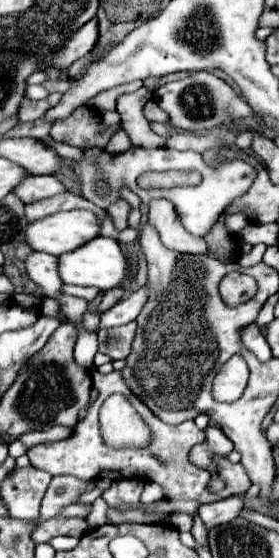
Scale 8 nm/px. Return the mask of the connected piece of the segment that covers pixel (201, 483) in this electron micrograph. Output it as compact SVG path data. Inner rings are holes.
M92 372L92 382L94 388L100 392L100 396L96 398L96 402L90 406L88 416L76 426L76 430L72 432L70 438L62 440L62 442L54 442L48 446L34 446L28 450L30 456L30 464L46 470L54 476L60 474L72 474L76 478L82 480L90 480L90 478L112 478L112 480L124 480L124 478L142 478L142 480L152 480L162 484L168 490L168 498L172 500L198 500L200 504L210 504L216 500L224 500L228 496L234 494L244 494L250 488L250 478L244 470L242 464L232 464L226 458L216 458L218 462L218 476L226 482L226 486L220 492L212 492L210 490L210 480L212 474L206 470L200 470L196 466L192 466L188 462L188 452L194 444L204 440L204 432L196 428L194 420L170 426L164 424L158 416L154 416L130 390L128 386L122 382L120 372L110 372L110 374L100 374L100 372ZM110 394L124 394L130 404L136 408L136 412L142 416L142 420L146 420L150 432L152 432L152 440L148 446L144 448L112 448L108 444L104 444L102 434L100 434L100 422L98 422L98 410L102 406L102 402L110 396Z

